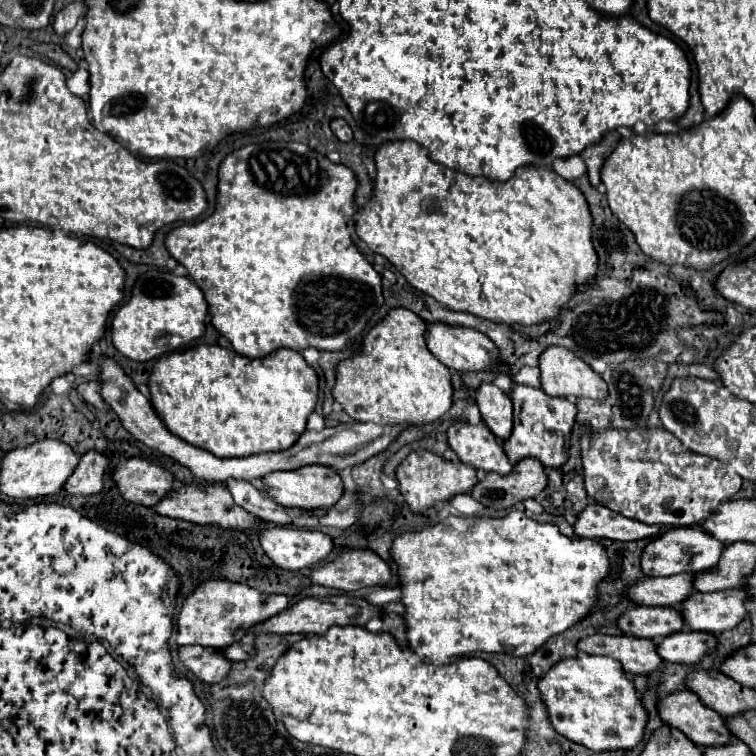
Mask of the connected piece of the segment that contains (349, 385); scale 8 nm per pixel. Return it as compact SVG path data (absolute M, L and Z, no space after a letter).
M392 308L382 322L372 326L360 348L346 360L340 360L336 366L336 384L332 396L342 404L344 412L358 422L376 422L376 424L426 424L438 420L452 406L452 384L450 370L436 360L424 342L426 324L420 316L406 308Z

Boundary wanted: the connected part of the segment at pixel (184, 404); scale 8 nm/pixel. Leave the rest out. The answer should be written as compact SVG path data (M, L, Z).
M200 344L160 356L154 362L148 380L152 408L160 412L160 418L174 436L180 436L182 440L188 440L188 444L196 444L198 448L204 448L216 456L240 458L256 452L276 452L290 448L300 438L300 432L306 430L306 420L316 406L316 372L306 364L300 352L288 348L280 348L280 352L272 352L272 356L264 358L246 358L234 350L226 350L232 348Z

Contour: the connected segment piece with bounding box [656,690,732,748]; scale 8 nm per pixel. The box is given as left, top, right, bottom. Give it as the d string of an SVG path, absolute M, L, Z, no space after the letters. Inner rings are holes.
M678 690L658 700L658 716L666 726L684 732L696 746L718 746L730 742L724 718L714 710L706 708L688 690Z

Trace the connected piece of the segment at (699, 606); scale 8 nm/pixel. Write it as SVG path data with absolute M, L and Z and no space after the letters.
M740 588L708 594L694 592L694 596L680 604L680 612L684 612L684 626L690 630L720 634L746 618L744 604L746 592Z

